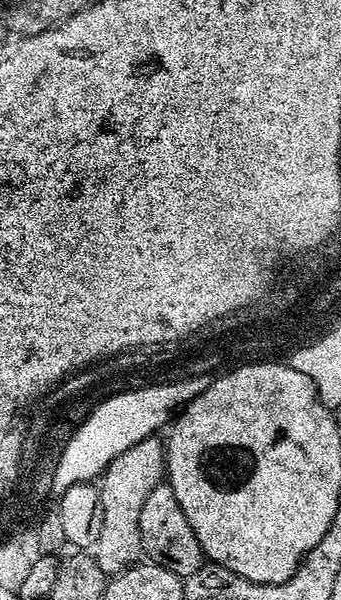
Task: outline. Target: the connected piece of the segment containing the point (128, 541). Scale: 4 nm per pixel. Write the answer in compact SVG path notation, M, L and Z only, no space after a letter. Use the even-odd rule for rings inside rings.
M157 436L146 437L140 443L128 447L106 469L100 478L98 494L102 508L100 535L96 535L96 543L92 546L95 563L107 575L123 573L143 556L140 539L140 510L144 507L144 499L158 485L163 484L166 468L164 445Z

